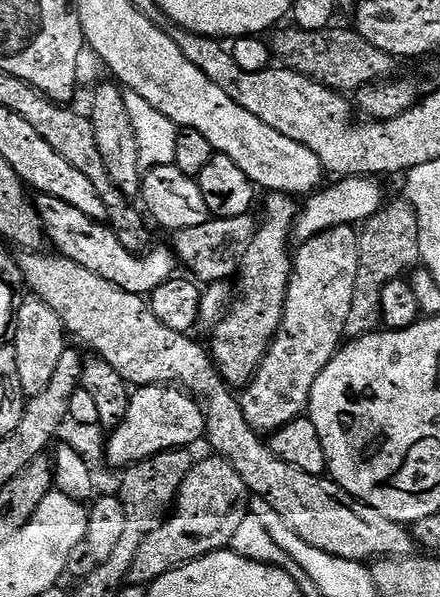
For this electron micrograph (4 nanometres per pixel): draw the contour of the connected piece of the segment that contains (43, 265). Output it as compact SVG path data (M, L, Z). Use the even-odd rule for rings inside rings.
M34 250L18 256L26 290L34 298L45 301L45 305L61 317L64 328L72 336L79 335L80 341L88 343L98 358L113 365L132 388L174 385L198 397L207 417L205 439L211 442L215 450L212 452L233 465L248 492L266 501L301 541L309 541L309 545L321 549L321 553L356 561L416 554L417 544L404 524L394 523L385 513L377 513L368 503L354 499L326 474L301 473L301 469L285 465L281 457L274 455L249 425L232 388L220 377L208 348L191 339L190 334L182 335L177 329L161 325L161 321L153 317L151 304L144 296L125 293L105 281L105 277L89 273L89 269L77 265L77 261L69 261L58 253L39 254L43 253Z

